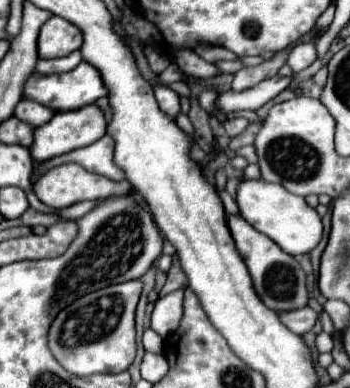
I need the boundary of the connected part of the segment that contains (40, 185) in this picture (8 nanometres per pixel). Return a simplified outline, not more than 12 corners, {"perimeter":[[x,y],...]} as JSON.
{"perimeter":[[75,162],[47,170],[33,184],[45,206],[67,208],[83,200],[125,194]]}

